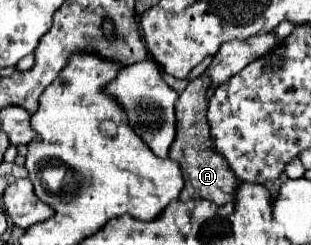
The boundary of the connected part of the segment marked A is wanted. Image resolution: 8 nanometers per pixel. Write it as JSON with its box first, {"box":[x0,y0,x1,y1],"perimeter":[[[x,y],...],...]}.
{"box":[170,78,238,206],"perimeter":[[[196,78],[192,80],[186,90],[180,94],[180,100],[176,102],[176,138],[170,146],[170,158],[180,164],[182,176],[184,176],[184,190],[180,194],[182,200],[188,198],[206,198],[214,204],[222,206],[226,202],[234,200],[234,188],[238,184],[236,176],[228,168],[226,160],[222,160],[216,152],[212,152],[210,146],[210,126],[206,120],[206,90],[204,80]]]}

